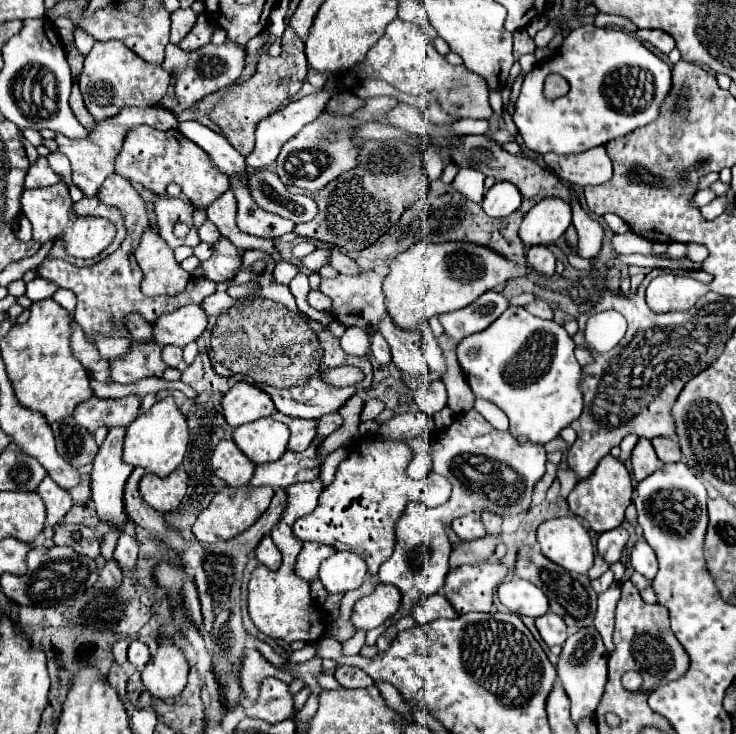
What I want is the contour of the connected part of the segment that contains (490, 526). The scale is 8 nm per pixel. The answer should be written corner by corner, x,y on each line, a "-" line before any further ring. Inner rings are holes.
483,512
481,514
481,520
483,520
483,524
485,524
485,530
487,530
487,534
493,534
493,536
497,536
497,534
501,534
501,516
497,516
497,514
489,514
489,512

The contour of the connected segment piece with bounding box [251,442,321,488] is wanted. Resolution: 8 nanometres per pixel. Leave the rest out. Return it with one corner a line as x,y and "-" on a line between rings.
313,442
303,452
287,450
279,460
257,466
255,476
251,478
251,484
287,488
303,480
315,480
319,476
319,468
321,468
321,460
315,452
315,442

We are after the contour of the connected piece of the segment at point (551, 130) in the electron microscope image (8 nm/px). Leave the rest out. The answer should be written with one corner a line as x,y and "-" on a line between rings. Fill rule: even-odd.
581,26
571,30
555,56
543,64
537,64
529,74
525,74
521,94
515,100
513,122
525,142
525,146
537,154
579,154
593,146
607,144
613,138
625,136
639,126
649,124
659,114
661,100
667,96
671,88
671,66
657,58
651,50
647,50
633,34
621,28
595,28
-
557,72
561,74
571,90
557,100
549,100
543,96
545,76

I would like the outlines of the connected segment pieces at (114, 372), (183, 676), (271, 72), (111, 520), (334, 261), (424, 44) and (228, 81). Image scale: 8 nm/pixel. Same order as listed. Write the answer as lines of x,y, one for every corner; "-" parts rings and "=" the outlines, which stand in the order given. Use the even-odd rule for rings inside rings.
131,340
131,352
121,358
111,362
111,378
113,382
119,384
133,384
141,378
149,376
163,376
165,362
161,360
161,346
155,342
133,342
=
163,640
157,654
151,656
149,664
145,666
141,680
151,696
159,700
171,700
183,692
187,684
187,672
189,664
185,656
173,642
=
289,26
281,38
281,46
283,46
283,54
279,58
269,58
267,44
265,44
257,64
257,72
249,80
237,82
231,88
231,92
225,94
223,102
219,102
211,112
211,120
223,130
225,138
241,156
247,156
253,150
257,124
269,114
273,114
283,100
289,100
291,96
295,96
301,90
303,80
307,76
307,58
303,52
303,42
=
125,428
109,430
103,446
99,448
99,452
95,456
95,464
93,464
93,472
91,472
91,498
95,502
97,516
105,526
115,528
119,532
125,532
125,528
129,526
129,520
131,520
127,514
127,508
125,508
125,500
123,500
123,486
125,486
129,474
133,472
133,468
121,460
123,438
125,438
=
339,248
329,250
329,264
341,274
359,274
361,272
359,266
345,252
341,252
=
395,18
379,42
367,52
365,62
345,74
345,88
353,90
359,86
363,76
381,78
387,84
395,86
405,94
423,94
423,92
449,92
449,114
457,118
475,118
475,120
489,120
493,116
489,106
489,90
481,76
469,72
463,64
451,66
433,46
433,42
417,28
417,24
405,22
=
223,42
221,46
207,44
199,50
185,52
175,44
167,44
163,68
167,72
171,72
171,76
175,78
175,96
177,96
181,108
189,108
189,106
197,104
199,100
203,100
205,96
227,90
229,86
233,86
237,82
237,78
241,76
243,68
245,68
245,48

